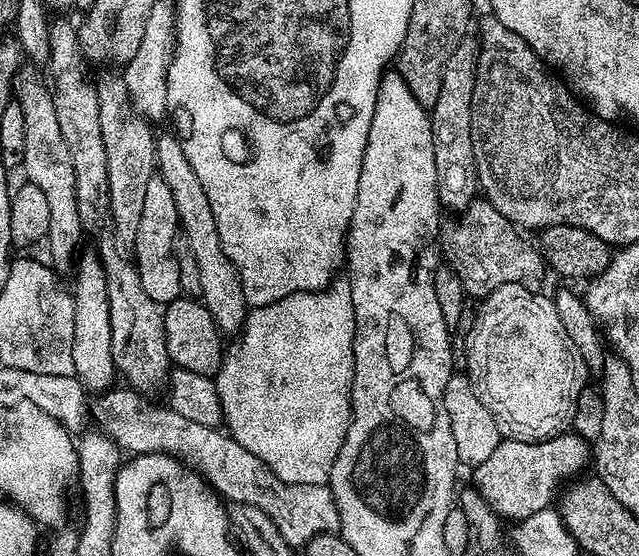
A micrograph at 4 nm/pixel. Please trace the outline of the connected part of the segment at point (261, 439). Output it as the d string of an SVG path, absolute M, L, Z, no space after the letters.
M338 277L324 291L300 291L291 297L283 297L266 307L252 308L246 314L245 326L239 332L239 338L236 340L236 342L238 341L237 348L234 349L233 355L226 354L222 358L221 368L217 370L215 382L228 434L232 435L235 441L239 441L239 445L243 445L243 449L247 449L247 453L255 453L255 457L259 457L259 461L263 461L263 465L267 465L267 469L271 469L271 473L275 473L275 477L279 477L279 481L291 485L328 484L329 474L335 465L335 457L339 457L339 449L343 445L345 434L349 428L349 418L353 416L354 337L355 305L351 301L349 280L345 277Z

